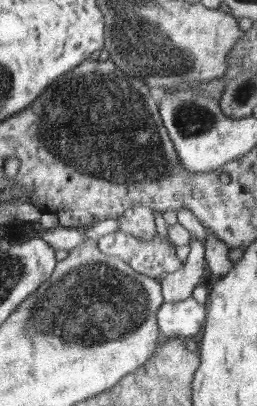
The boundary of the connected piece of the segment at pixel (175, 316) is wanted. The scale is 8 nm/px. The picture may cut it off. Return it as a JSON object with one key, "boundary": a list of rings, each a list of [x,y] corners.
{"boundary":[[[187,299],[166,302],[159,308],[159,329],[165,338],[192,338],[206,325],[208,309],[205,304]]]}

